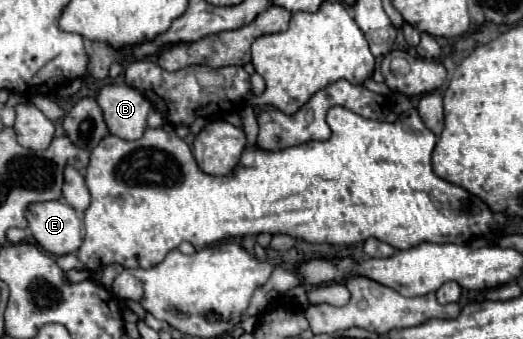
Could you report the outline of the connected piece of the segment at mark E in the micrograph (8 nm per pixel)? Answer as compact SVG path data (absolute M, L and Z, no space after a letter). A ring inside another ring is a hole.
M63 201L29 205L27 221L35 241L51 255L61 257L81 247L83 221L77 211Z

